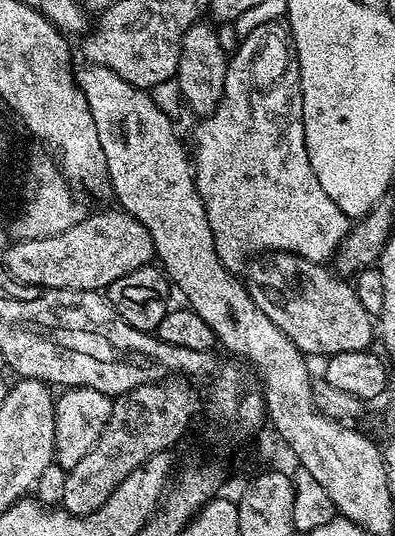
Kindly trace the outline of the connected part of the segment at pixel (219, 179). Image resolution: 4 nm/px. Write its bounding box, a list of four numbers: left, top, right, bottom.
[194,22,350,274]

